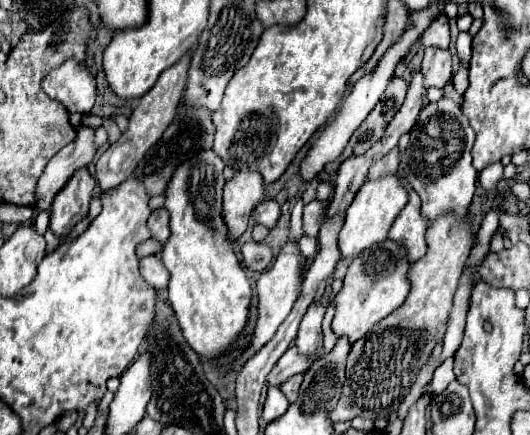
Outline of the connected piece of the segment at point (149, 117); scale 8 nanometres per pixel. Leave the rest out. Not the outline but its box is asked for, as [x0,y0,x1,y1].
[97,52,191,192]

